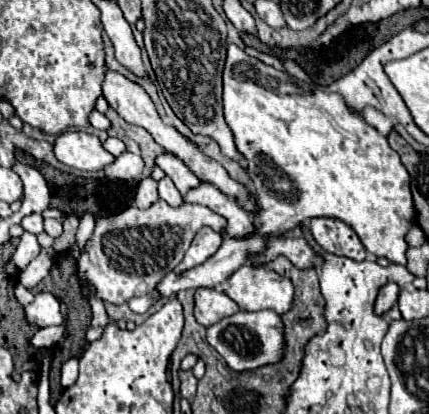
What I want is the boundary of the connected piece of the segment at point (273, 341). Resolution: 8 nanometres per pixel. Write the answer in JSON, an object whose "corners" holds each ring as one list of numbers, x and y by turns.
{"corners":[[239,310,237,314,225,316,217,324,207,326,207,342,225,358,229,368,235,372,273,364,281,358,283,352,281,318,273,310,259,310,259,312]]}

